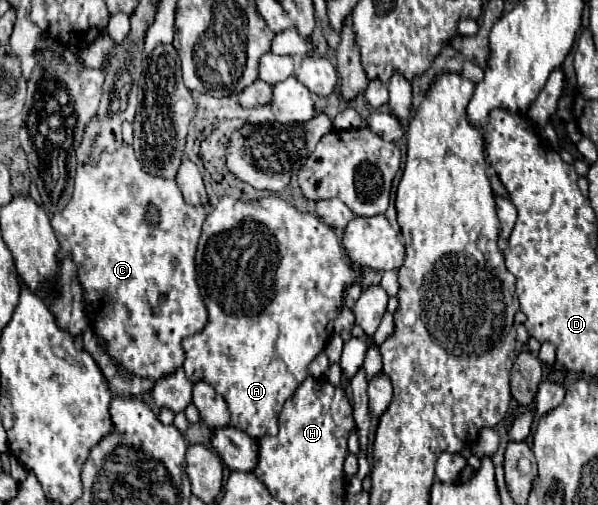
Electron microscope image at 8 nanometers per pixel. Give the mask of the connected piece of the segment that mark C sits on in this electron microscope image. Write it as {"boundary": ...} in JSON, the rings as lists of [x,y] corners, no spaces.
{"boundary":[[[122,145],[114,153],[102,153],[98,165],[80,165],[72,201],[52,215],[52,229],[60,243],[58,259],[70,253],[76,263],[94,331],[106,341],[110,357],[138,377],[158,381],[182,367],[182,339],[202,331],[208,323],[194,267],[204,219],[206,209],[188,205],[176,181],[144,173],[130,145]]]}

